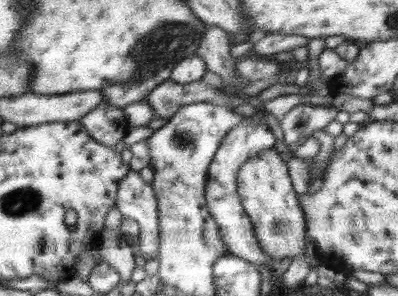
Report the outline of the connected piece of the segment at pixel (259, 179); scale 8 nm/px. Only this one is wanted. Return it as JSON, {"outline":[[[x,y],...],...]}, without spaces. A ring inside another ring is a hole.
{"outline":[[[268,148],[248,159],[238,170],[237,193],[253,224],[256,240],[272,256],[272,263],[280,264],[287,257],[296,259],[304,253],[306,225],[301,196],[294,192],[289,168],[280,152]]]}

